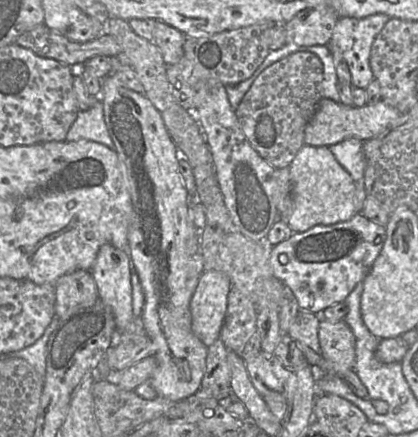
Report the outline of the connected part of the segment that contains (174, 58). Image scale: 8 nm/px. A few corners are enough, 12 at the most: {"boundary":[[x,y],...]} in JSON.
{"boundary":[[161,20],[152,34],[166,65],[183,55],[184,34]]}

